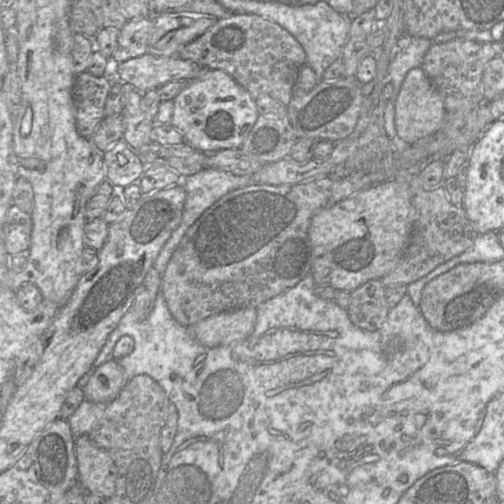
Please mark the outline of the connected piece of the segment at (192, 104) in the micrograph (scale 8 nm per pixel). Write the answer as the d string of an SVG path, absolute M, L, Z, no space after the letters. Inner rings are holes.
M203 68L173 102L170 123L181 132L187 144L203 153L240 148L259 116L251 94L228 73L218 69Z

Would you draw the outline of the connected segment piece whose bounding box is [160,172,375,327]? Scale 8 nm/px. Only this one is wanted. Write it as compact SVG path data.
M356 172L341 180L325 176L297 184L251 184L222 196L188 228L162 274L160 290L172 316L182 325L192 327L221 312L256 308L294 287L311 273L309 227L314 214L372 186L375 185L367 173Z

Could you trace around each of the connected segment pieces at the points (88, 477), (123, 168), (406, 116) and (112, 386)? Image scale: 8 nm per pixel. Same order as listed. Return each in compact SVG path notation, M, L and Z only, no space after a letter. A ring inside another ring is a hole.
M88 435L75 438L78 483L87 494L108 499L115 495L116 468L113 459L97 447Z
M122 140L103 152L103 160L106 167L106 180L116 189L123 189L138 182L147 166L135 150Z
M420 67L406 74L395 101L395 128L404 144L414 142L435 133L444 122L445 108L442 98Z
M109 358L96 368L83 387L84 399L110 403L117 397L127 382L119 362Z

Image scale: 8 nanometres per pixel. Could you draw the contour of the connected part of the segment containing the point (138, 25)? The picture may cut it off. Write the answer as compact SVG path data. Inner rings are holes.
M152 16L128 20L120 29L117 46L109 58L111 66L146 54L152 30Z

